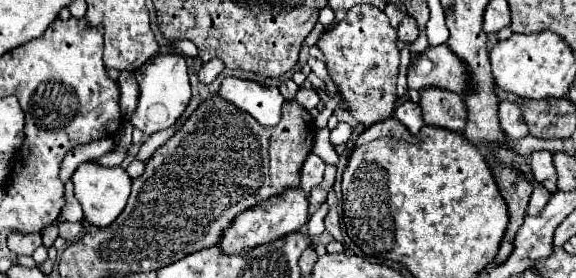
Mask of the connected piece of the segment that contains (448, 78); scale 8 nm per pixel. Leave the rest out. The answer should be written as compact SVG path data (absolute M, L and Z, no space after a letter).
M429 45L423 53L411 57L407 85L417 91L423 87L447 87L461 95L467 89L467 69L445 45Z

